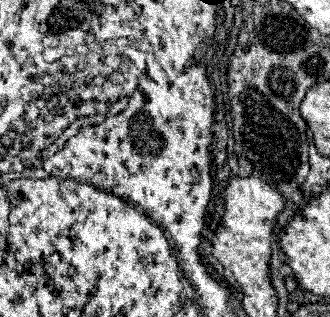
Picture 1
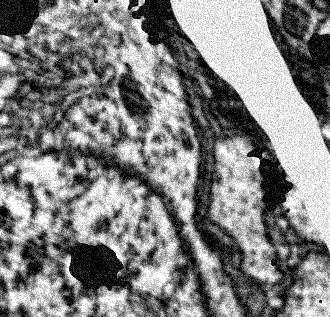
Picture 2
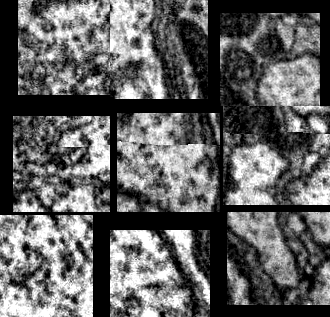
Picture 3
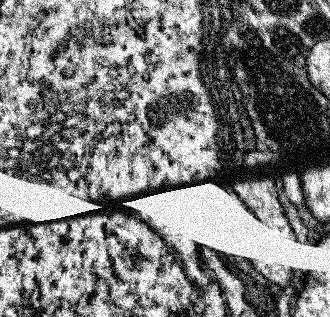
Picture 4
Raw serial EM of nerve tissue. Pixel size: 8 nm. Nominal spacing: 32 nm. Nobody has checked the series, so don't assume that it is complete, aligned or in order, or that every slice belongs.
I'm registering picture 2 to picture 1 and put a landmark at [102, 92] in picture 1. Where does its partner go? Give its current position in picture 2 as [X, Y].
[88, 63]

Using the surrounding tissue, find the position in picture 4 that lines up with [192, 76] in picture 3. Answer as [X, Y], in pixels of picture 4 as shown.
[248, 78]

